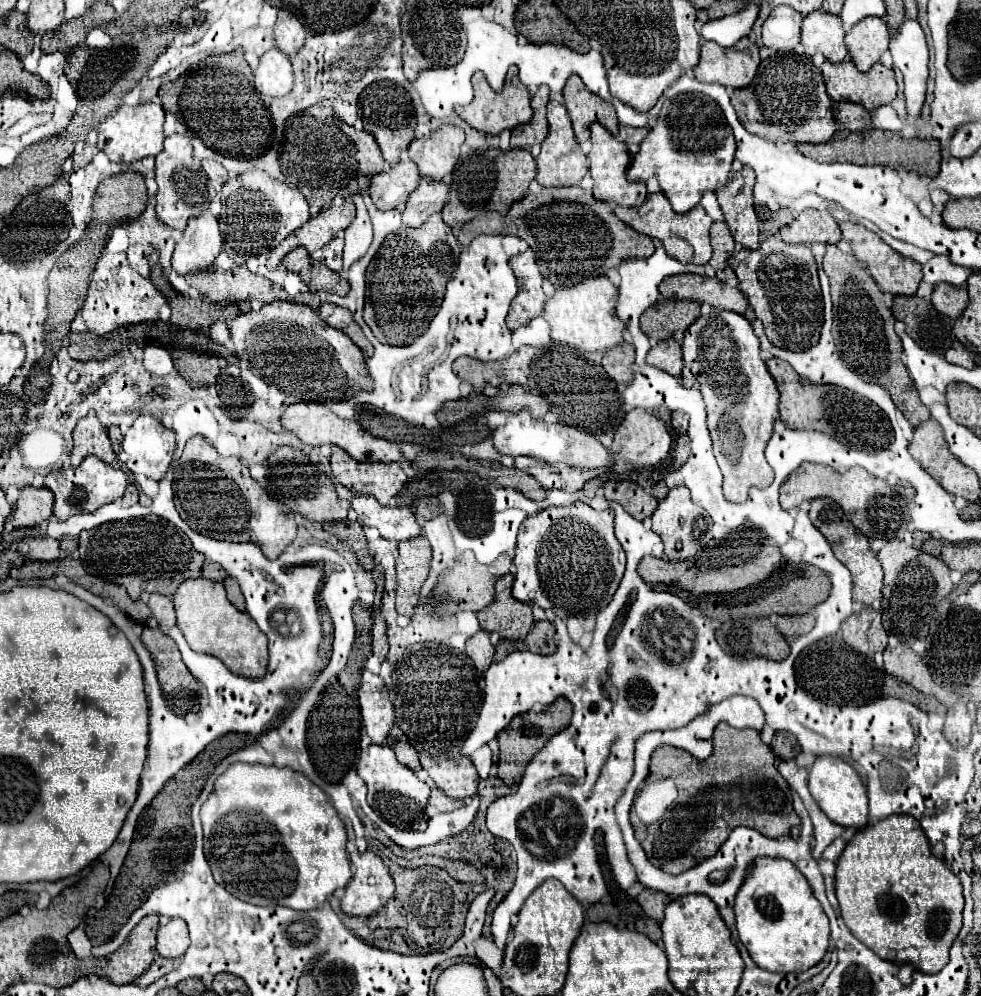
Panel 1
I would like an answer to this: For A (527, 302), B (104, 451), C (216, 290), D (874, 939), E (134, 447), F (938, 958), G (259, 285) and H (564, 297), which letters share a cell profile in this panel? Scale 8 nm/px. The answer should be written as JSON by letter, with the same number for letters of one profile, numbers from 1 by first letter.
{"A":1,"B":2,"C":3,"D":4,"E":5,"F":4,"G":3,"H":6}

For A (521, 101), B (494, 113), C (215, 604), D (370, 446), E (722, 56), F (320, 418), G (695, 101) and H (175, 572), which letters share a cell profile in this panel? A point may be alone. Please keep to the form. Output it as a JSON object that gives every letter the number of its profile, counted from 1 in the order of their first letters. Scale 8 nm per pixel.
{"A":1,"B":1,"C":2,"D":3,"E":4,"F":3,"G":5,"H":6}

